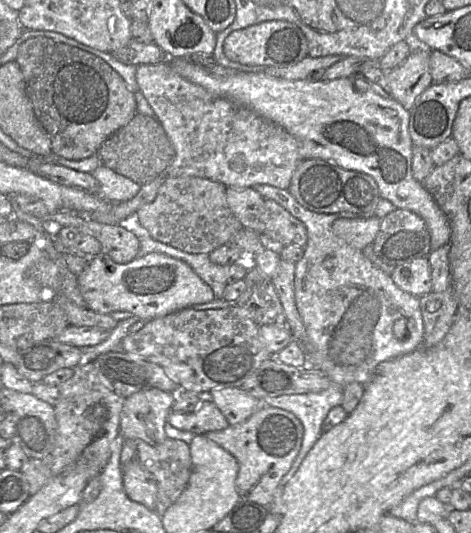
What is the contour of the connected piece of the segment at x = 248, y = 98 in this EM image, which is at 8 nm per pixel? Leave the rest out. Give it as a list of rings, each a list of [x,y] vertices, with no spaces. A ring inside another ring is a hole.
[[[166,58],[163,62],[165,61],[184,79],[281,126],[297,139],[302,159],[322,159],[343,169],[371,176],[378,186],[380,198],[388,200],[396,208],[410,210],[424,220],[430,232],[431,251],[450,242],[450,223],[447,216],[423,183],[416,181],[412,175],[413,144],[409,135],[409,111],[393,98],[384,98],[369,90],[360,84],[360,81],[354,84],[356,79],[360,80],[358,75],[332,81],[292,81],[266,76],[259,72],[237,72],[230,76],[222,76],[211,73],[188,58]]]

